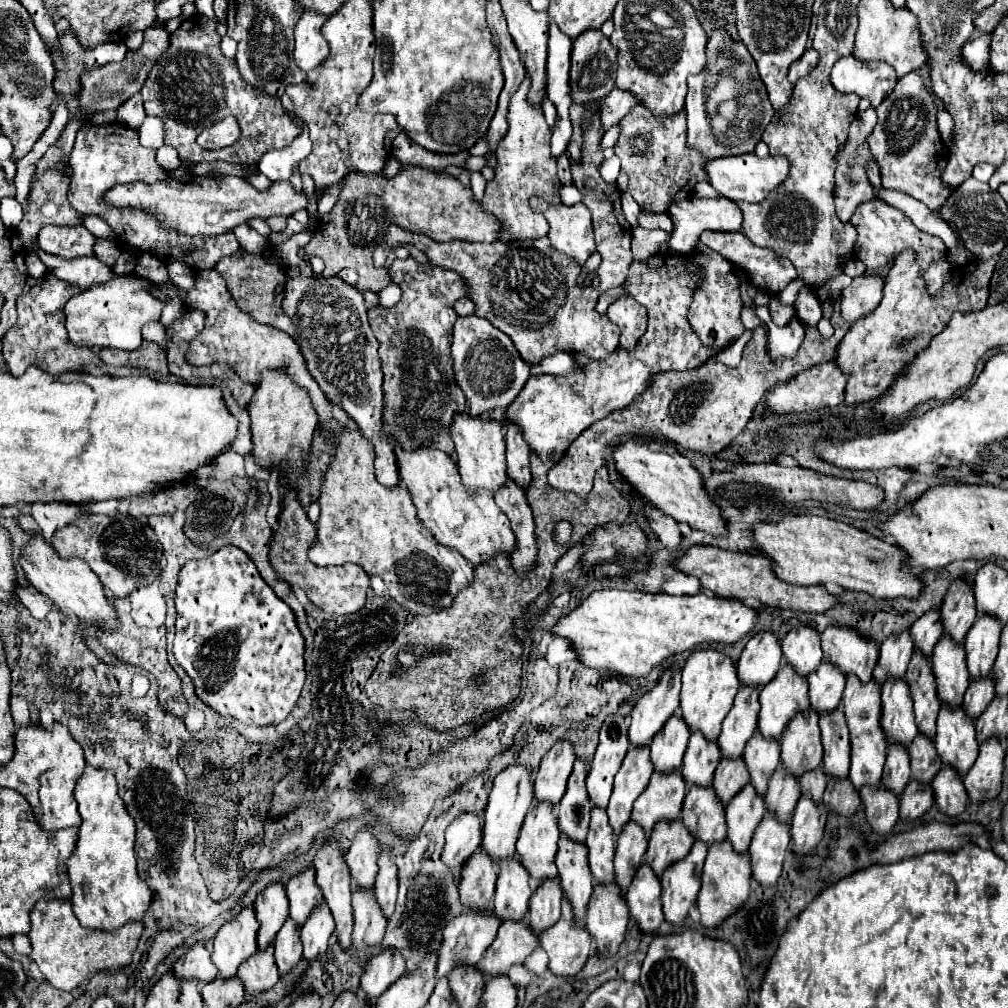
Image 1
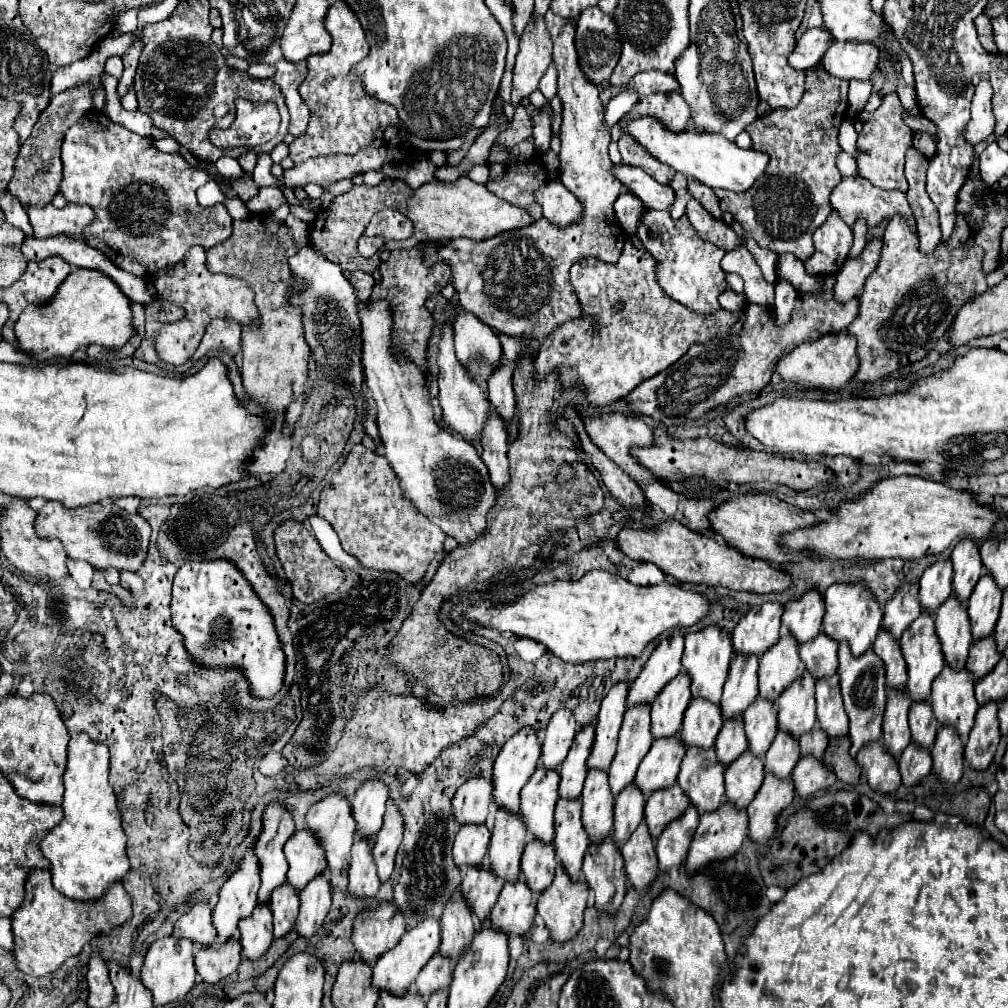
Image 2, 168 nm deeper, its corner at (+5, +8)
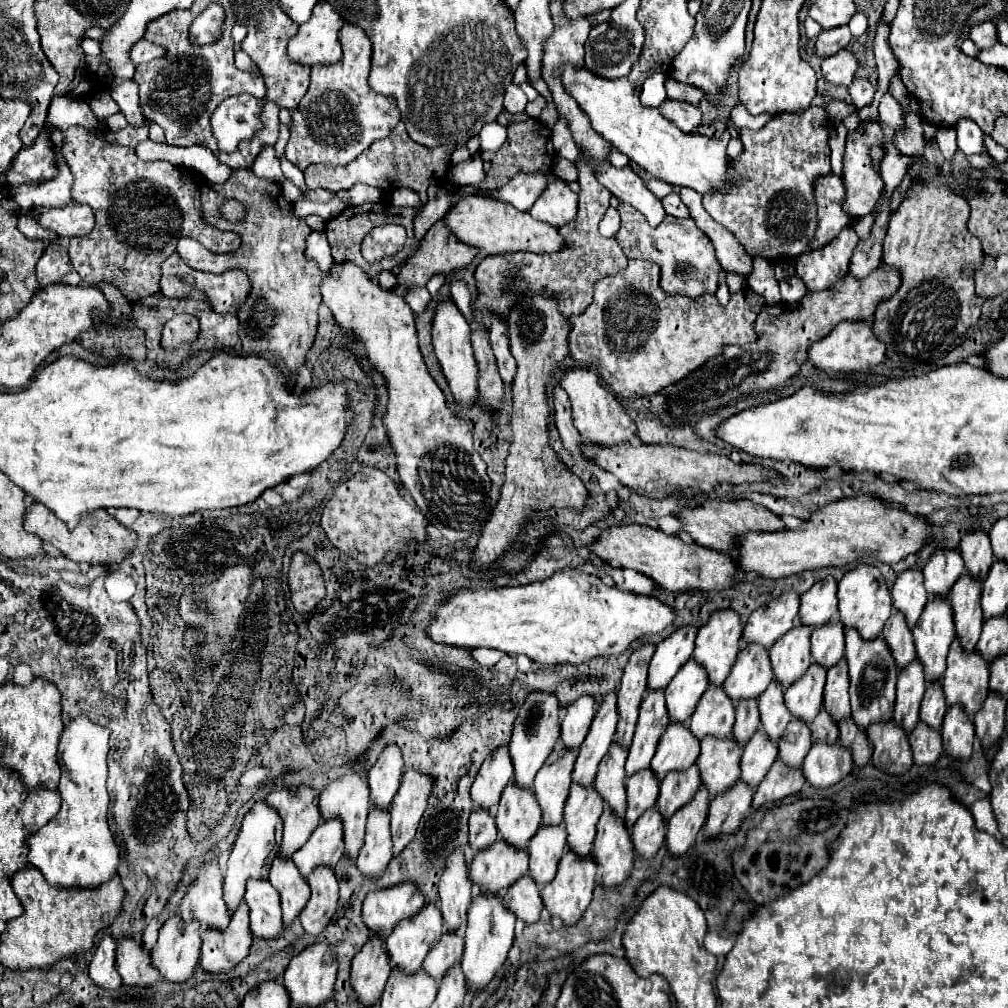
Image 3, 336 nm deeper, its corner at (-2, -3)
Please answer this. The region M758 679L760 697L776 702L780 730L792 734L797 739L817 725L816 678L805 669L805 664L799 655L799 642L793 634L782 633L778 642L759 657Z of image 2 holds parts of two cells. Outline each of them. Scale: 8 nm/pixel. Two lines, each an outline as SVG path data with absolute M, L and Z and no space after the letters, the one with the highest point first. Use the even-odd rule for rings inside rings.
M784 632L778 642L759 657L759 695L776 702L786 687L804 673L805 664L799 655L799 642Z
M804 669L800 678L786 687L776 701L779 729L796 739L817 725L815 683L815 676Z

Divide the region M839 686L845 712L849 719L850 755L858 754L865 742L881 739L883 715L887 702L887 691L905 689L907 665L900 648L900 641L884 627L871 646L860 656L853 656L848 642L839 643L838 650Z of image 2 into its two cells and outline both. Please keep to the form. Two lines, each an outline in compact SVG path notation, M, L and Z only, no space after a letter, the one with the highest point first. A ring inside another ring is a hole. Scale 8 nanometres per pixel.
M881 627L871 650L885 664L887 691L905 689L907 665L905 665L899 639L894 638L891 632Z
M846 641L839 643L837 654L839 686L844 709L849 719L850 755L855 757L865 742L882 737L883 715L887 702L885 664L871 649L860 656L853 656L850 645Z

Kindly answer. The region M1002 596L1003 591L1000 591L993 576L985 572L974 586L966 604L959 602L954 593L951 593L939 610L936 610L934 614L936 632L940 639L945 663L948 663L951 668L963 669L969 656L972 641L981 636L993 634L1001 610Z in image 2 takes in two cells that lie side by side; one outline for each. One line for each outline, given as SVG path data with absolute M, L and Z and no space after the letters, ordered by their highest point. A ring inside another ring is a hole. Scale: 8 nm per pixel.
M985 572L966 603L973 640L993 634L1001 610L1002 596L1003 591L1000 591L993 576Z
M951 593L934 615L945 663L955 670L963 669L973 641L967 605Z

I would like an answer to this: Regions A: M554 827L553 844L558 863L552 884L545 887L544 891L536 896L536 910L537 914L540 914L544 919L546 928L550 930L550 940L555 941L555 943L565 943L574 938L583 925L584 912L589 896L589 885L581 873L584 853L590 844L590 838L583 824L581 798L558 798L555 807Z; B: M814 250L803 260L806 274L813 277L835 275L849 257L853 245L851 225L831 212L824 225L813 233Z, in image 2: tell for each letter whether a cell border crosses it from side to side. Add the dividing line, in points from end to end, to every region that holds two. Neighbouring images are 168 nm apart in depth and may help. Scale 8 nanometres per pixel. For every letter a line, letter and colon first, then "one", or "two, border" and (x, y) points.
A: two, border (558, 862), (564, 866), (565, 871), (571, 877), (581, 877)
B: one

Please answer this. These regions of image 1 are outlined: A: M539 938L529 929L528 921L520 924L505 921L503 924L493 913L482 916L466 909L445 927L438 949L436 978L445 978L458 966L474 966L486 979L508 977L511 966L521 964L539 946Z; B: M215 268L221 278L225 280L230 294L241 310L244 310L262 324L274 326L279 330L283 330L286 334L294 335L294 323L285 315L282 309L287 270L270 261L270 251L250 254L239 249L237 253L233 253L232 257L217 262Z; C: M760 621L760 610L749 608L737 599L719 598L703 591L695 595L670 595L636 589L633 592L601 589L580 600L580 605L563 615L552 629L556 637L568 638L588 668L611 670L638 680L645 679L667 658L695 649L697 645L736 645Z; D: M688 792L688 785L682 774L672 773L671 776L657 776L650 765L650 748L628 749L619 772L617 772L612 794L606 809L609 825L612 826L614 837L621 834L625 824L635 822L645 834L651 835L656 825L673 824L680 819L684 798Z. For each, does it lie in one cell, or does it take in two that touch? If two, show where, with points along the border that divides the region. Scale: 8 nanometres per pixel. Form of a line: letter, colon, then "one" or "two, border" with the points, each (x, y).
A: two, border (502, 924), (496, 929), (492, 941), (476, 962), (476, 966)
B: one
C: one
D: two, border (655, 775), (648, 781), (643, 792), (633, 803), (630, 820)

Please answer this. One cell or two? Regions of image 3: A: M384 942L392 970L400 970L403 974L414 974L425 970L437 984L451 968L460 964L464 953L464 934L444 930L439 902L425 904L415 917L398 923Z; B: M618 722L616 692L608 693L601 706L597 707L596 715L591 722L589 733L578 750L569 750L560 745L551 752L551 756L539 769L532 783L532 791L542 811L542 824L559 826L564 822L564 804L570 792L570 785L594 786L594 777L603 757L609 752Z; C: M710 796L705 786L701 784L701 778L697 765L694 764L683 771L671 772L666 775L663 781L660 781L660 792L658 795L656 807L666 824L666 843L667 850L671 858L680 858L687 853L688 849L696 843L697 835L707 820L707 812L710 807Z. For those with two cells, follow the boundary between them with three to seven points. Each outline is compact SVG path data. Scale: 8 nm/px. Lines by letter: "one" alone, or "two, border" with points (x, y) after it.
A: two, border (445, 931), (430, 947), (422, 961), (422, 969)
B: two, border (578, 750), (570, 772), (572, 782)
C: two, border (701, 784), (692, 799), (679, 808), (668, 819), (666, 824)

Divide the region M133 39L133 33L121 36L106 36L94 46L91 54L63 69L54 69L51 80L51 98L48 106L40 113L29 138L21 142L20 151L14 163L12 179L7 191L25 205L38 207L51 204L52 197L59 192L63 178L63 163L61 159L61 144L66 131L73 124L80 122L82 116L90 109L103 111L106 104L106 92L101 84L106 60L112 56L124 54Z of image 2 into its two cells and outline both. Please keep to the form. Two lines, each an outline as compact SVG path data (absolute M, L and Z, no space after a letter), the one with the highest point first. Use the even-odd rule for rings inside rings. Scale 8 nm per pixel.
M133 33L121 36L106 36L99 44L94 46L91 54L72 65L63 66L63 69L54 69L51 80L51 95L71 90L75 86L89 85L93 109L103 111L106 104L106 92L101 84L106 60L112 56L124 54L133 39Z
M80 85L69 91L51 95L48 106L40 113L29 138L21 142L20 151L14 163L12 179L7 191L25 205L38 207L51 204L52 197L59 192L63 178L61 144L66 131L73 124L80 122L86 112L93 109L91 89L89 85Z

